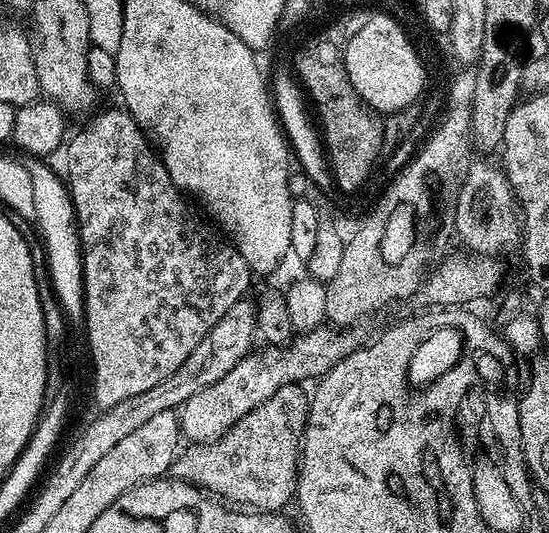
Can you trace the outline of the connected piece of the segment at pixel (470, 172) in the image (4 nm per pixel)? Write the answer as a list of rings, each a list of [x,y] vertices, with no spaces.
[[[474,161],[469,169],[464,172],[462,188],[458,191],[458,204],[454,207],[454,227],[462,238],[466,247],[471,247],[471,252],[482,257],[498,257],[501,251],[506,251],[510,246],[517,244],[520,239],[520,211],[516,206],[514,191],[506,179],[505,170],[493,167],[490,163]]]

